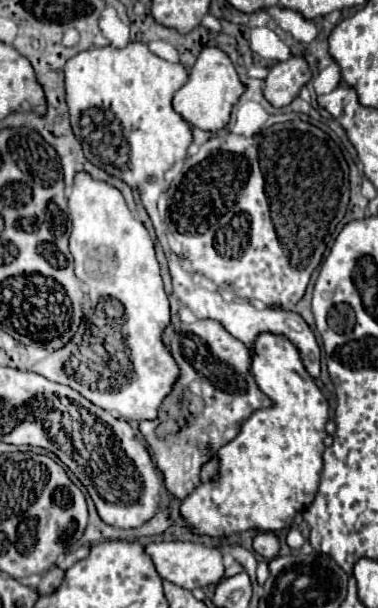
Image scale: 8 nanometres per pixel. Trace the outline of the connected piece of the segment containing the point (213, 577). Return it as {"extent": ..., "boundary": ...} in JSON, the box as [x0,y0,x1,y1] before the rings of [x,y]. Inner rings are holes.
{"extent":[145,542,223,590],"boundary":[[[151,542],[145,546],[145,554],[153,560],[153,566],[163,580],[169,580],[185,590],[217,584],[223,578],[223,556],[213,546],[197,542]]]}

